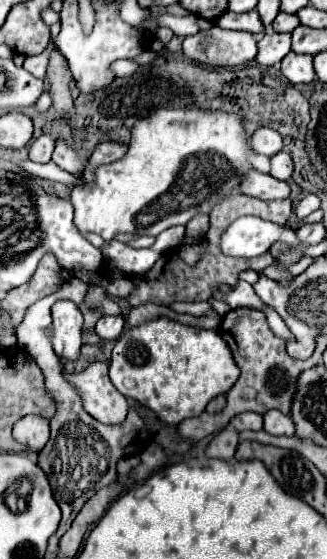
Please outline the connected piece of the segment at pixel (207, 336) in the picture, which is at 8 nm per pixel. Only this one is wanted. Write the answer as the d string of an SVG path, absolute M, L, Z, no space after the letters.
M155 317L131 327L115 343L109 377L121 395L151 409L163 425L179 425L205 411L213 397L227 393L237 381L239 369L217 331Z

